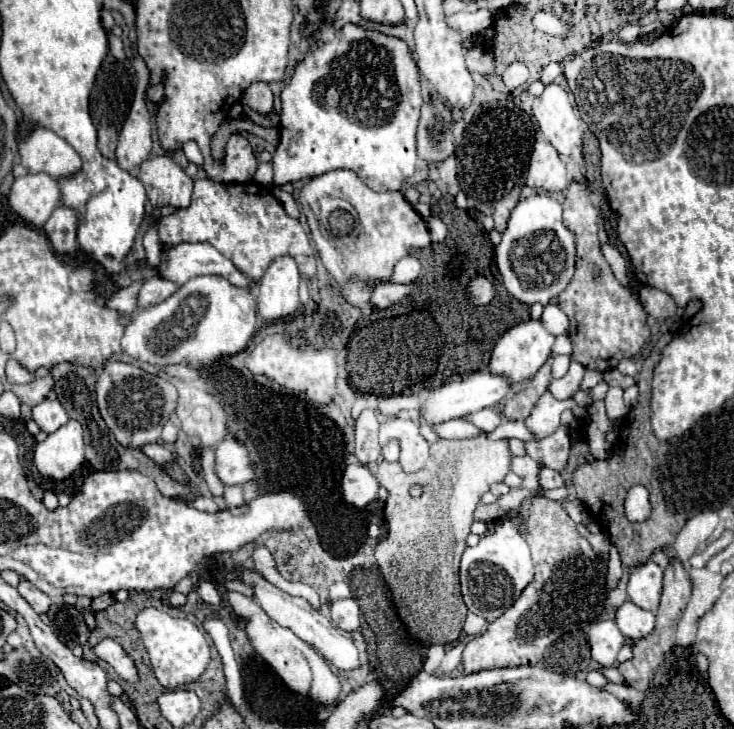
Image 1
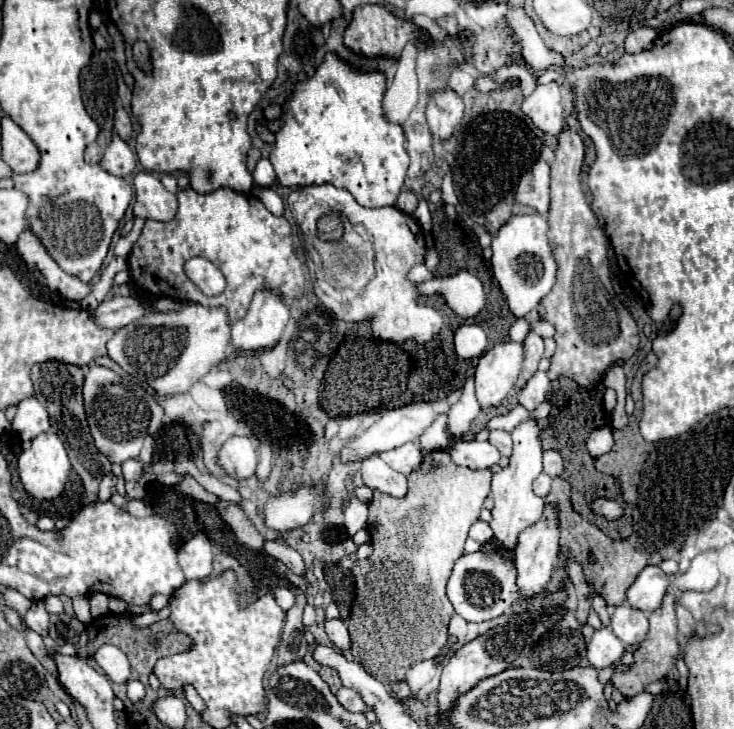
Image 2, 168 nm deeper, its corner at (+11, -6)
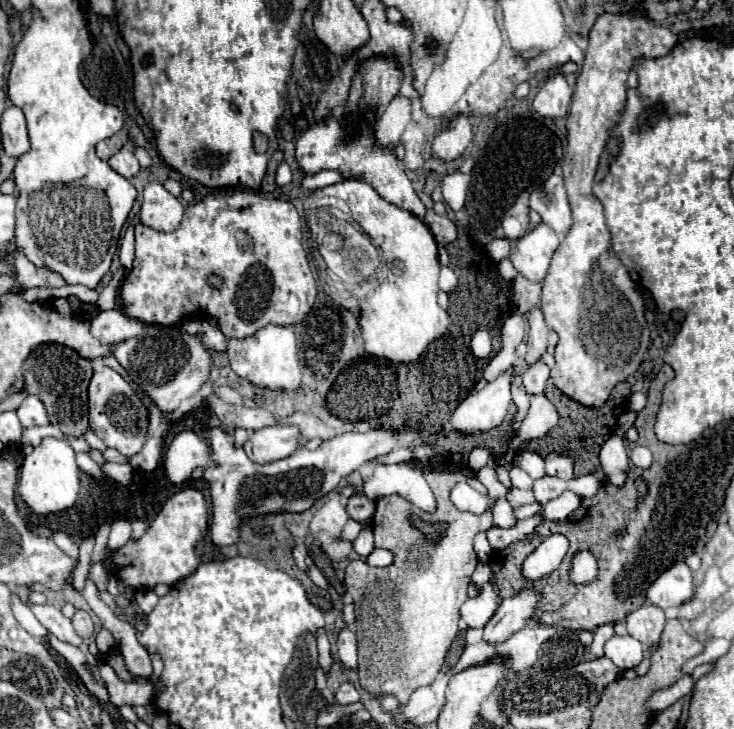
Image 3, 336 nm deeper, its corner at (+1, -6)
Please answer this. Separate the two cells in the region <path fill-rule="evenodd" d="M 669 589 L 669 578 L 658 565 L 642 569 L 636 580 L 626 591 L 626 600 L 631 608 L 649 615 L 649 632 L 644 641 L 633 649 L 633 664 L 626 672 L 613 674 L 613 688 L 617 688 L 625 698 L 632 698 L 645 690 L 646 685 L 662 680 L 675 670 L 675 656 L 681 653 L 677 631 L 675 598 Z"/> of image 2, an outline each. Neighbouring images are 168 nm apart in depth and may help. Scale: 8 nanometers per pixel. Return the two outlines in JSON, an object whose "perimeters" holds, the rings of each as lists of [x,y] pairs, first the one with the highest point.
{"perimeters":[[[[658,565],[642,569],[636,580],[626,591],[626,600],[631,608],[652,613],[659,608],[665,592],[669,589],[669,578]]],[[[665,592],[662,603],[652,613],[649,613],[649,632],[644,641],[633,649],[633,664],[626,672],[613,674],[613,688],[617,688],[625,698],[632,698],[645,690],[646,685],[662,680],[675,670],[675,656],[681,653],[677,631],[675,598],[672,592]]]]}

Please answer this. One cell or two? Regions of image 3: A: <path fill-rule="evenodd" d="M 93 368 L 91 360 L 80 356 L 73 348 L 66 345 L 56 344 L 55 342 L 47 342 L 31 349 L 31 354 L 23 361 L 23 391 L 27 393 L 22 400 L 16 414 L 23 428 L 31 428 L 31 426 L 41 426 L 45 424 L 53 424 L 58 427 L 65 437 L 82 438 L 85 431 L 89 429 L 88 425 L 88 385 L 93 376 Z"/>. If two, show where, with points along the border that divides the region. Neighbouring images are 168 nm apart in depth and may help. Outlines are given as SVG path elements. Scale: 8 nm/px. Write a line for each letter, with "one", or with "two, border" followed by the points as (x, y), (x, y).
A: two, border (27, 395), (33, 394), (39, 399), (44, 407), (46, 419), (49, 422)

